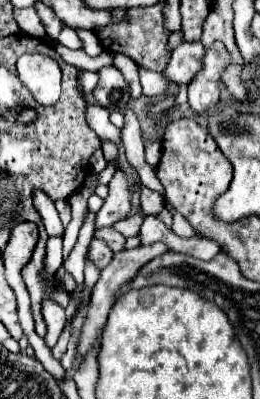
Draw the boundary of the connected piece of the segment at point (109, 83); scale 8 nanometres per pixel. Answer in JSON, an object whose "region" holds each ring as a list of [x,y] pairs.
{"region":[[[107,66],[107,68],[101,68],[97,76],[99,76],[99,82],[93,90],[95,102],[107,110],[123,112],[129,104],[129,88],[123,74],[115,66]]]}

